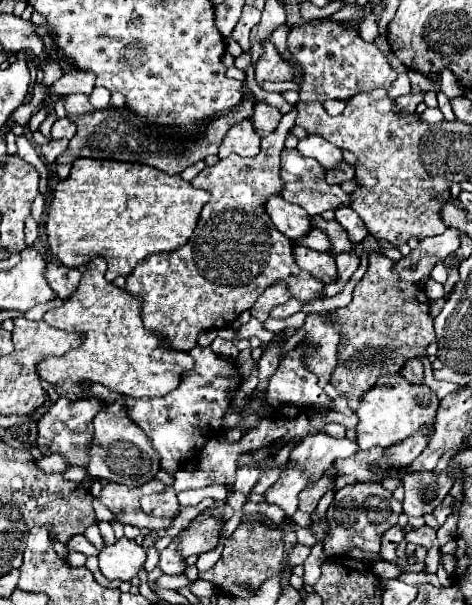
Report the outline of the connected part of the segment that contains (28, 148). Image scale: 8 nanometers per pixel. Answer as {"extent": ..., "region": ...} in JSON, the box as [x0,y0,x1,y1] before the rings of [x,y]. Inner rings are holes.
{"extent":[17,137,49,195],"region":[[[17,137],[17,149],[19,149],[19,157],[29,161],[41,175],[41,183],[39,183],[39,191],[41,195],[45,195],[49,191],[49,169],[47,165],[43,163],[39,151],[35,151],[35,147],[29,143],[27,137]]]}

